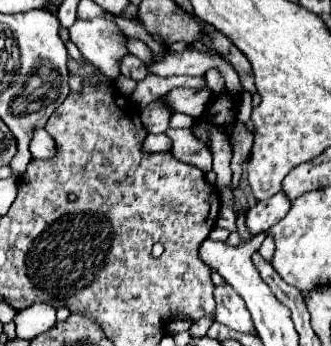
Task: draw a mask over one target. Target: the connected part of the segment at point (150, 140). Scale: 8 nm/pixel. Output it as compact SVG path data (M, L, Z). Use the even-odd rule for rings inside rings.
M160 133L160 135L148 135L142 143L144 153L156 153L156 151L168 151L170 149L170 139Z

